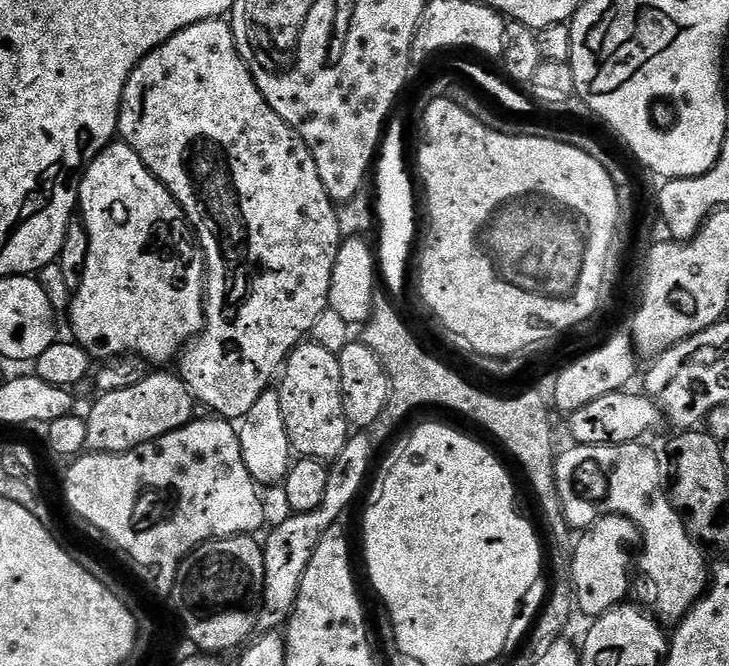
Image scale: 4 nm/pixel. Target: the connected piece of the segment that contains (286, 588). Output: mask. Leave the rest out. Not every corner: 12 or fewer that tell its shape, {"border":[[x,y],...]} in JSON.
{"border":[[371,435],[328,464],[326,495],[263,537],[257,633],[280,632],[326,530],[368,480]]}

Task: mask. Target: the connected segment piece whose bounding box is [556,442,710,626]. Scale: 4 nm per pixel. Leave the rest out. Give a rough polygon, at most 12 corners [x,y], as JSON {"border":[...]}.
{"border":[[640,442],[556,457],[569,529],[638,526],[654,615],[675,626],[710,564]]}

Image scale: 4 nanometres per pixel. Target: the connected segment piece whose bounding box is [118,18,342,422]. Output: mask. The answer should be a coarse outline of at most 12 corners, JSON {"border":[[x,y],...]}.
{"border":[[224,18],[136,65],[118,136],[206,269],[179,357],[243,421],[329,311],[337,205]]}

